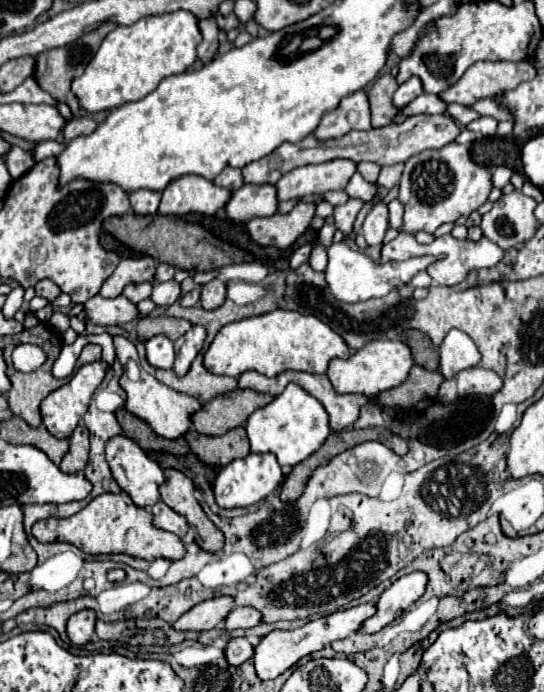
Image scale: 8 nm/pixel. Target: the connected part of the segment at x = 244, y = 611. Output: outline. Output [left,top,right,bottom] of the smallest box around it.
[225,606,261,630]

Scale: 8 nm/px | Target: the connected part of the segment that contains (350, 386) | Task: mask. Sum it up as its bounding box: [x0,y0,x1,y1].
[327,340,413,398]

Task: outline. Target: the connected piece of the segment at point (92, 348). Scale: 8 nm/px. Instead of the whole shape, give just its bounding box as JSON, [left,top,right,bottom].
[77,344,101,366]

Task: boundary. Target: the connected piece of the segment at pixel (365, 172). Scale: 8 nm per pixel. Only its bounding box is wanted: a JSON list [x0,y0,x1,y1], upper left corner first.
[357,162,381,182]

